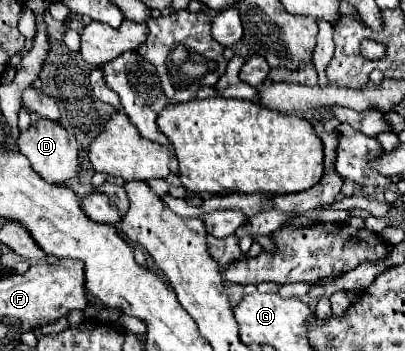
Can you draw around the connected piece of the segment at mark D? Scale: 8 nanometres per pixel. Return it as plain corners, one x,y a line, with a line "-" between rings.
44,117
36,119
26,131
20,133
18,151
30,161
32,169
48,183
66,183
78,173
78,143
74,135
70,135
56,121
50,121

